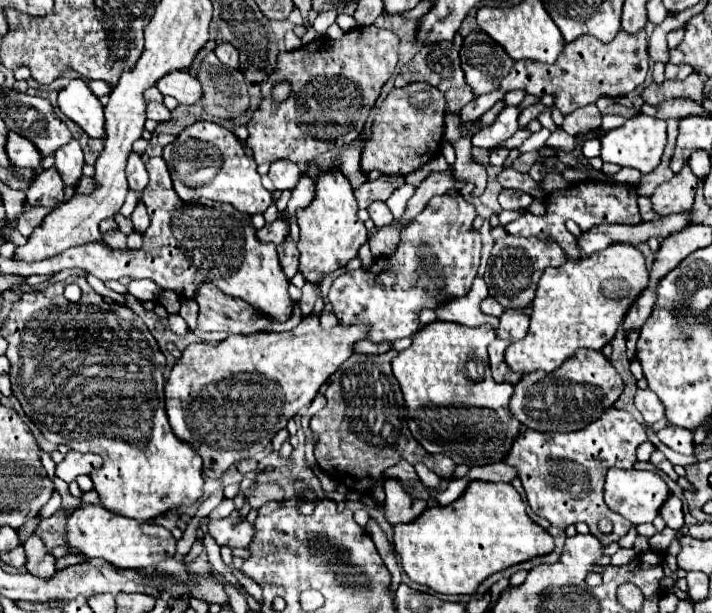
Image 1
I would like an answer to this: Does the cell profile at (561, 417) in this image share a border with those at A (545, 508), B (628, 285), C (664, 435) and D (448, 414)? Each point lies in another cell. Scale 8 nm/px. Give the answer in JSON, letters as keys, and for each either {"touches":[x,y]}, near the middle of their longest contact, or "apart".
{"A":{"touches":[566,431]},"B":{"touches":[563,361]},"C":"apart","D":{"touches":[510,410]}}

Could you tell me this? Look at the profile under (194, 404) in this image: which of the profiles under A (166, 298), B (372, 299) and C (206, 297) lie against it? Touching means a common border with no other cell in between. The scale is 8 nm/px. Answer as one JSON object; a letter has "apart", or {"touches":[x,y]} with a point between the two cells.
{"A":"apart","B":{"touches":[357,324]},"C":{"touches":[229,335]}}

